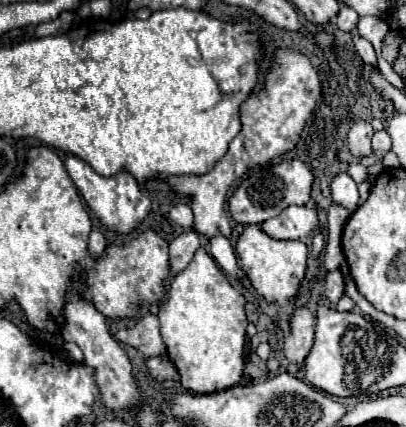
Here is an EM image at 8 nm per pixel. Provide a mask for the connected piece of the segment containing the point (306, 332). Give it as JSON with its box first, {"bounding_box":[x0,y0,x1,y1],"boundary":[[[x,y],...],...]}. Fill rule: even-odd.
{"bounding_box":[283,309,315,369],"boundary":[[[297,309],[291,317],[289,333],[283,339],[283,353],[289,363],[303,369],[303,361],[315,341],[315,317],[307,309]]]}

